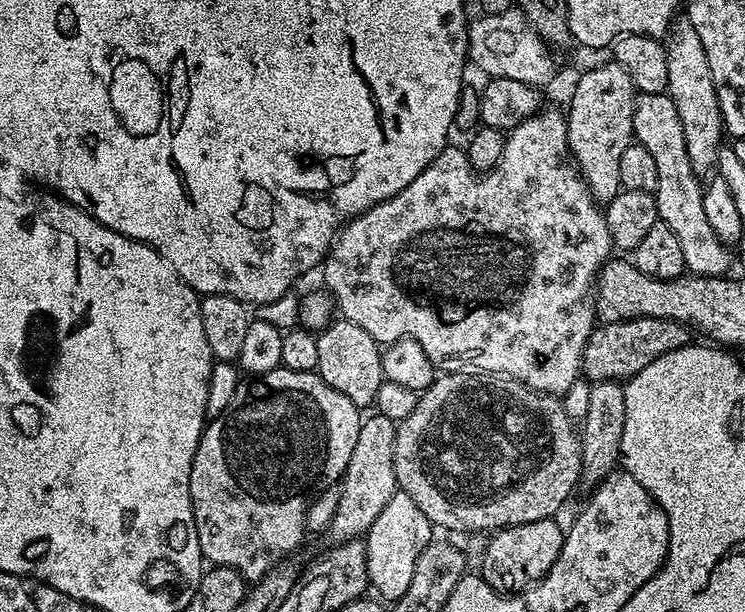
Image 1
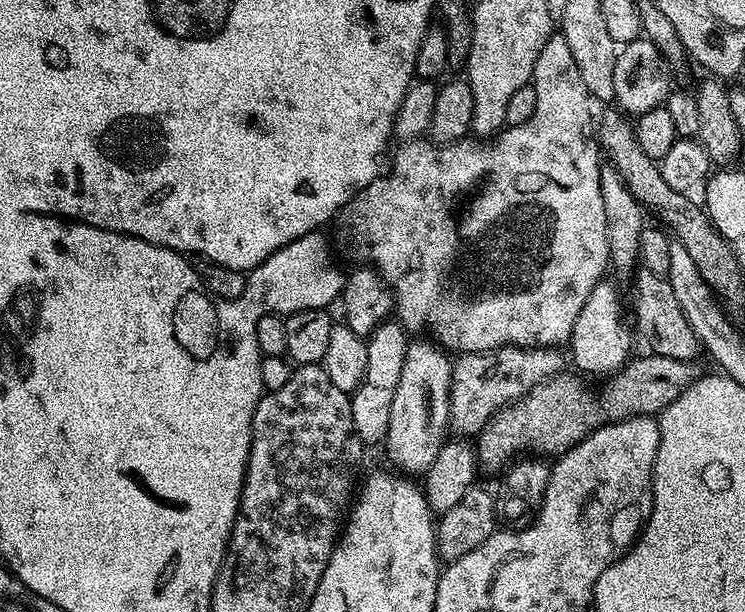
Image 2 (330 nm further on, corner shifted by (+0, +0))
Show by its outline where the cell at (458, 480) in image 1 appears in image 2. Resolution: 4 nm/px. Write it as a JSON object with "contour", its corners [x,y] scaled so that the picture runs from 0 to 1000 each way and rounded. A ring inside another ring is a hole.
{"contour":[[[868,580],[854,582],[832,606],[816,614],[809,623],[811,636],[805,647],[793,647],[781,624],[784,621],[773,611],[753,611],[719,631],[709,645],[666,675],[660,688],[642,708],[636,730],[643,763],[656,765],[660,771],[668,770],[671,763],[675,766],[683,753],[699,743],[697,739],[707,725],[714,737],[710,740],[730,748],[750,748],[809,693],[827,693],[831,686],[844,686],[852,680],[885,681],[894,663],[899,663],[899,657],[915,644],[915,637],[925,634],[942,613],[941,603],[933,601],[933,593]]]}

